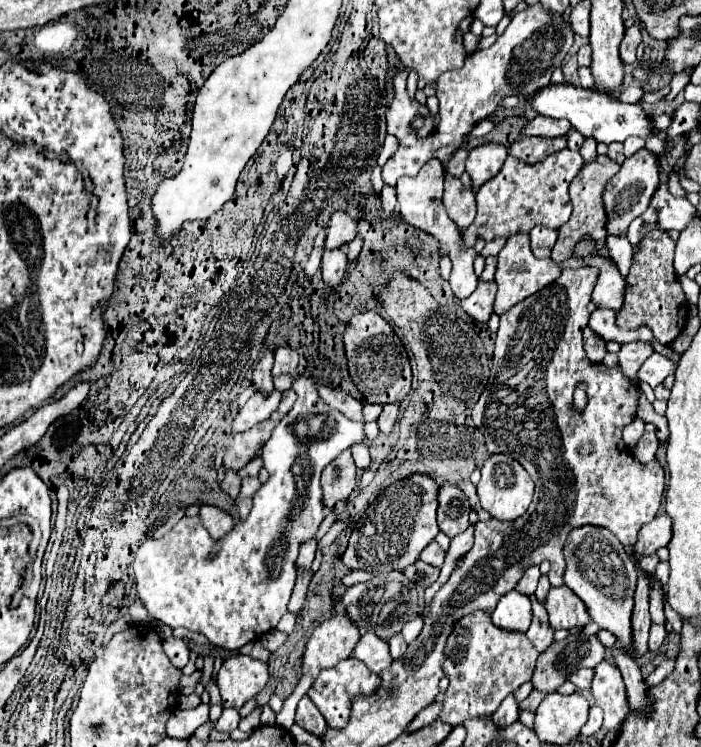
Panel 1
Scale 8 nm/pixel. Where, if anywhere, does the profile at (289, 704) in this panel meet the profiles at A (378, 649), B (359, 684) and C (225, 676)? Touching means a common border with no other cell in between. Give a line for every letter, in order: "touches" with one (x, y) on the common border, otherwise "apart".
A: touches (355, 645)
B: touches (326, 668)
C: apart

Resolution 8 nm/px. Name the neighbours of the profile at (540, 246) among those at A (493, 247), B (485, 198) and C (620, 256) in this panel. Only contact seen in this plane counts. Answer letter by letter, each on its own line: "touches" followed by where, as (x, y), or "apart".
A: apart
B: touches (543, 225)
C: apart

